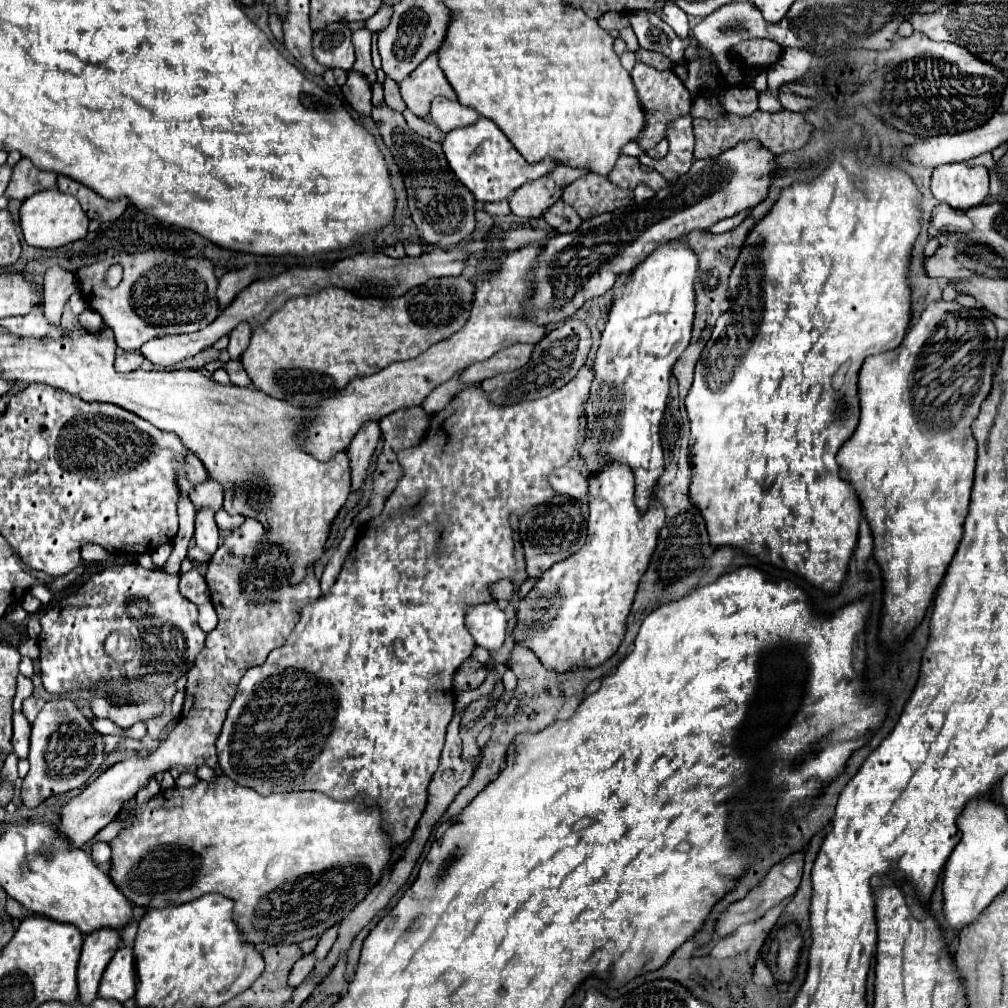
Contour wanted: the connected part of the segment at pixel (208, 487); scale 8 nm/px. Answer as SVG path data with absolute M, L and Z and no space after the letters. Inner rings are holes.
M208 479L190 489L190 499L196 509L208 507L208 509L218 511L222 507L222 497L224 497L224 487L222 483L216 483L214 479Z

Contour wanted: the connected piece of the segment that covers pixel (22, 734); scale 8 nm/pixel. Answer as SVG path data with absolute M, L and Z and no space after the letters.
M16 711L12 716L13 734L12 745L14 745L14 753L24 759L28 755L28 747L30 747L31 724L28 719L24 719L22 711Z

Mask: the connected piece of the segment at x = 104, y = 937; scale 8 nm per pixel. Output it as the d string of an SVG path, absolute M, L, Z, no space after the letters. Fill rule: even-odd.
M98 929L86 935L82 945L82 955L78 963L78 987L80 1003L92 1003L98 997L98 985L106 963L112 959L120 943L120 933L116 929Z

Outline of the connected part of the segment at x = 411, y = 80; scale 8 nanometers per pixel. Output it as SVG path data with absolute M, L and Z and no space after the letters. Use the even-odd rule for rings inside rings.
M436 53L428 55L428 59L424 59L424 63L420 63L420 67L416 67L416 71L412 71L412 75L400 83L400 93L406 107L418 117L428 117L434 97L456 99L454 89L438 67Z

